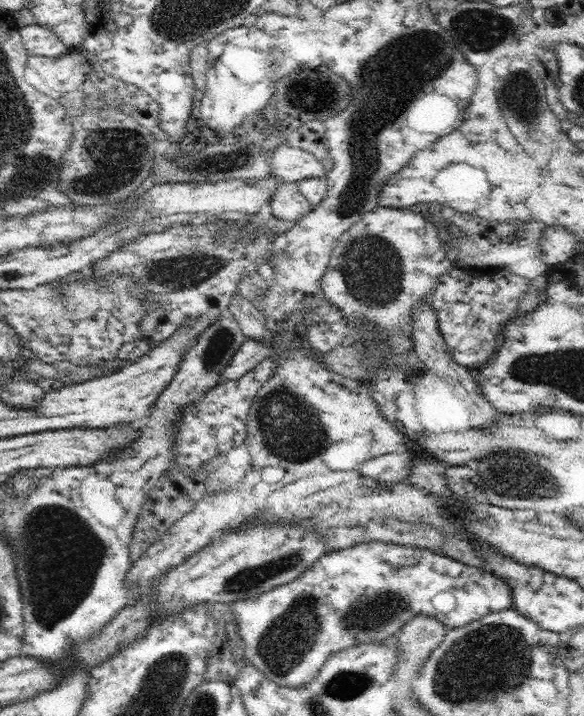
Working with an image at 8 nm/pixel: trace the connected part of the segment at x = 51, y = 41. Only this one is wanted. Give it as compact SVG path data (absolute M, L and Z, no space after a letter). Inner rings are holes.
M33 23L18 28L28 56L42 55L58 57L67 52L68 47L48 27Z

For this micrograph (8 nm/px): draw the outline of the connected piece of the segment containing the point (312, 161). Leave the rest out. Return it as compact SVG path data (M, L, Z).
M282 143L271 156L271 174L277 182L293 183L327 174L322 163L310 152Z

